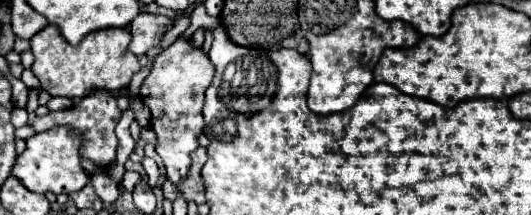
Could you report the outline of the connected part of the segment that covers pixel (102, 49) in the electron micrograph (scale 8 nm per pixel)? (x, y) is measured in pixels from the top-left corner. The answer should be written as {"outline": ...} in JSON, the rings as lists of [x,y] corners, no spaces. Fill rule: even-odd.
{"outline":[[[48,25],[46,29],[38,31],[32,39],[32,53],[34,53],[34,63],[32,71],[40,79],[40,87],[46,89],[52,97],[82,97],[88,89],[122,89],[130,83],[132,75],[140,71],[140,63],[136,55],[128,51],[130,43],[130,31],[128,29],[102,29],[98,33],[90,33],[82,39],[78,45],[66,43],[66,39]]]}

